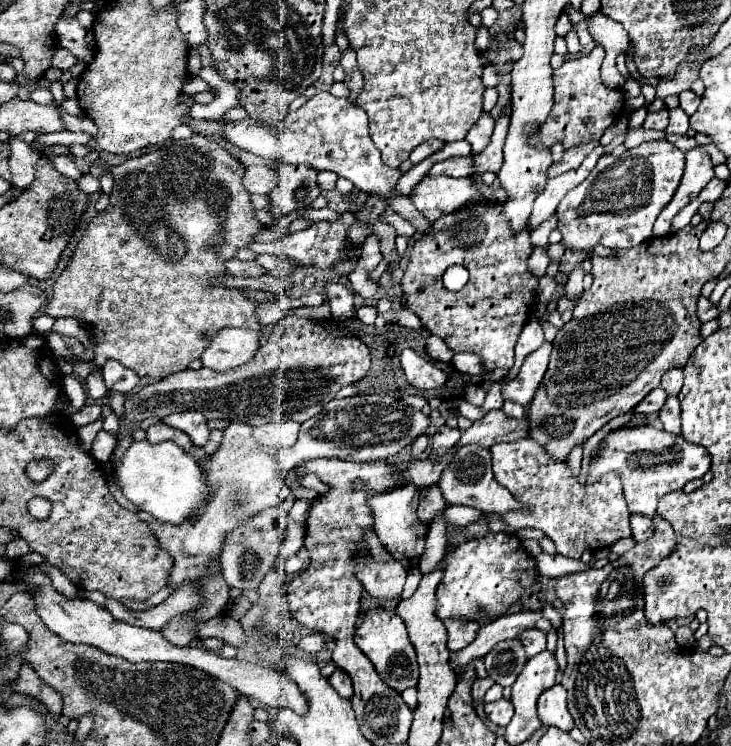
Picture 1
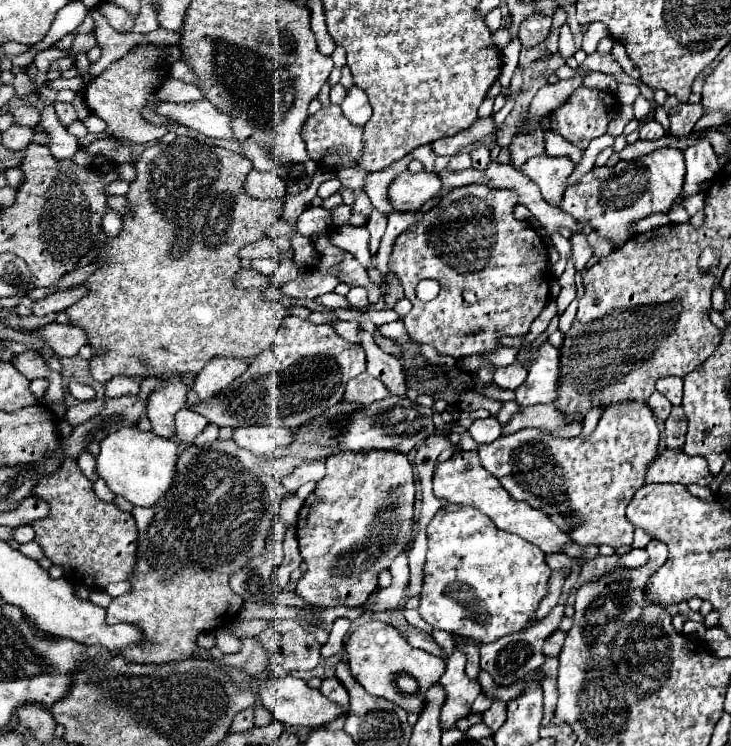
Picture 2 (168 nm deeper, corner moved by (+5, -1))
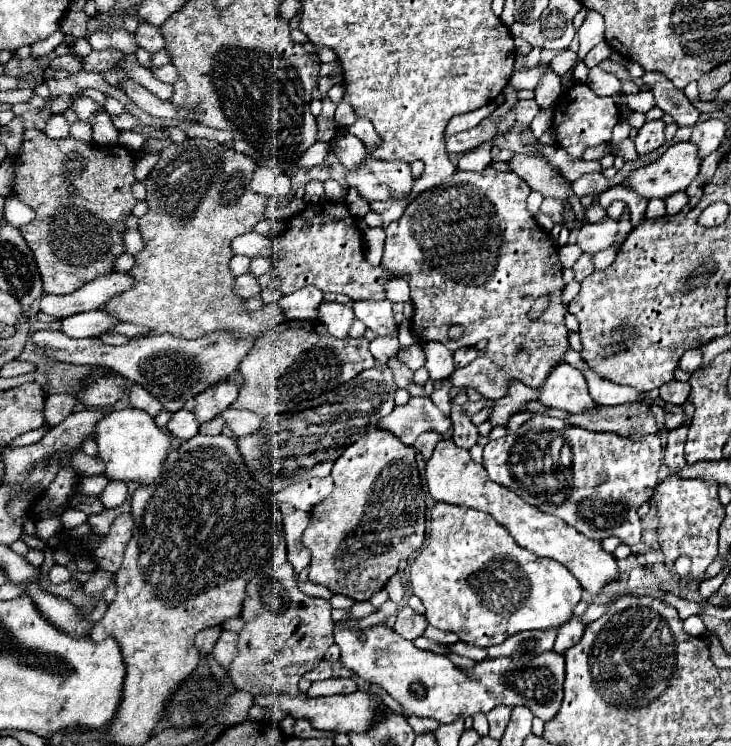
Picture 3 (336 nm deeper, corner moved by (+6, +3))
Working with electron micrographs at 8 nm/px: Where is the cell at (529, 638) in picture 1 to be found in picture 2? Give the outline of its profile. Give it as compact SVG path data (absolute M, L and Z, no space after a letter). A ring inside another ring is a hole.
M556 631L554 635L550 635L544 643L544 655L546 657L558 657L560 651L562 651L562 643L566 639L566 633L564 631Z

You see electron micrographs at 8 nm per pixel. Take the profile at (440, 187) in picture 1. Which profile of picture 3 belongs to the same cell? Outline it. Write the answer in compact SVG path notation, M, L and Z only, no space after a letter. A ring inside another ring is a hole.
M365 159L355 171L347 171L349 187L355 187L367 201L405 199L413 189L415 177L405 161L377 161Z

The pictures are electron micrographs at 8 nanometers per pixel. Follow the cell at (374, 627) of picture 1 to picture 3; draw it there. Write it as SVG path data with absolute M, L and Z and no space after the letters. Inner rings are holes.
M337 625L333 637L341 649L343 665L369 685L387 691L403 707L405 715L451 723L459 715L471 717L477 711L487 713L497 705L525 705L535 717L549 721L561 705L565 659L555 651L521 663L513 663L511 659L483 659L471 671L461 671L447 655L419 649L387 625L373 625L367 629Z

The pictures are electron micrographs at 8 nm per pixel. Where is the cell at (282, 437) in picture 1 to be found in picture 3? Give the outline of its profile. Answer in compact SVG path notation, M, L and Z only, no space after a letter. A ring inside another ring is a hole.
M227 409L225 413L221 413L227 427L237 435L237 437L247 437L247 435L255 435L261 431L261 423L263 419L259 415L253 415L251 411L237 411L237 409Z

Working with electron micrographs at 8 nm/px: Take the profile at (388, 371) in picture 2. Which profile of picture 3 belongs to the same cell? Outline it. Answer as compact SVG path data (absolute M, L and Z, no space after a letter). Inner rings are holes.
M389 359L387 365L391 367L393 377L395 377L395 383L397 383L399 389L409 391L409 395L419 395L419 397L423 395L423 387L417 387L417 385L413 383L413 371L411 371L411 369L407 369L407 367L405 367L401 361L397 361L397 359Z

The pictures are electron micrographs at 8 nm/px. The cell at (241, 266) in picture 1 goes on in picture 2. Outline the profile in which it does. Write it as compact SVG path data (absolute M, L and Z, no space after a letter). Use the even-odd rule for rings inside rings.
M240 269L236 273L234 285L242 287L242 289L262 289L262 287L268 287L268 277L260 275L254 269Z

